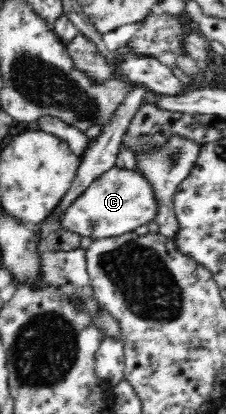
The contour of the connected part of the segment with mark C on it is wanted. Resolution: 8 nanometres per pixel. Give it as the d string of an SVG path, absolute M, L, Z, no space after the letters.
M112 167L101 174L80 196L54 213L55 228L80 236L103 239L134 231L155 218L156 199L150 183L135 170Z

